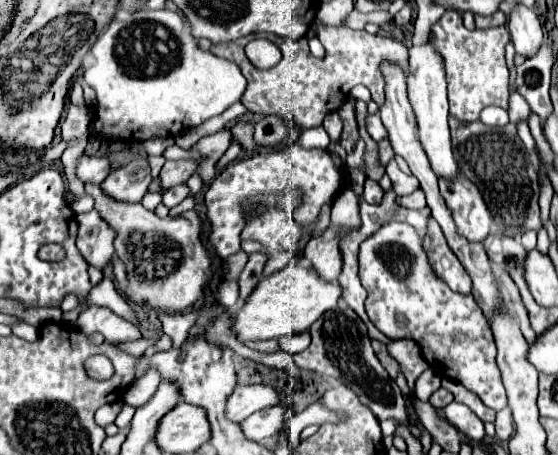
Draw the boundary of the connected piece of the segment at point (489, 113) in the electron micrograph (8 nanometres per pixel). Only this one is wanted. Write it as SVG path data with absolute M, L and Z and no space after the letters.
M491 106L491 108L485 108L481 112L481 120L487 126L505 126L509 122L509 116L507 116L507 110L497 108L497 106Z

